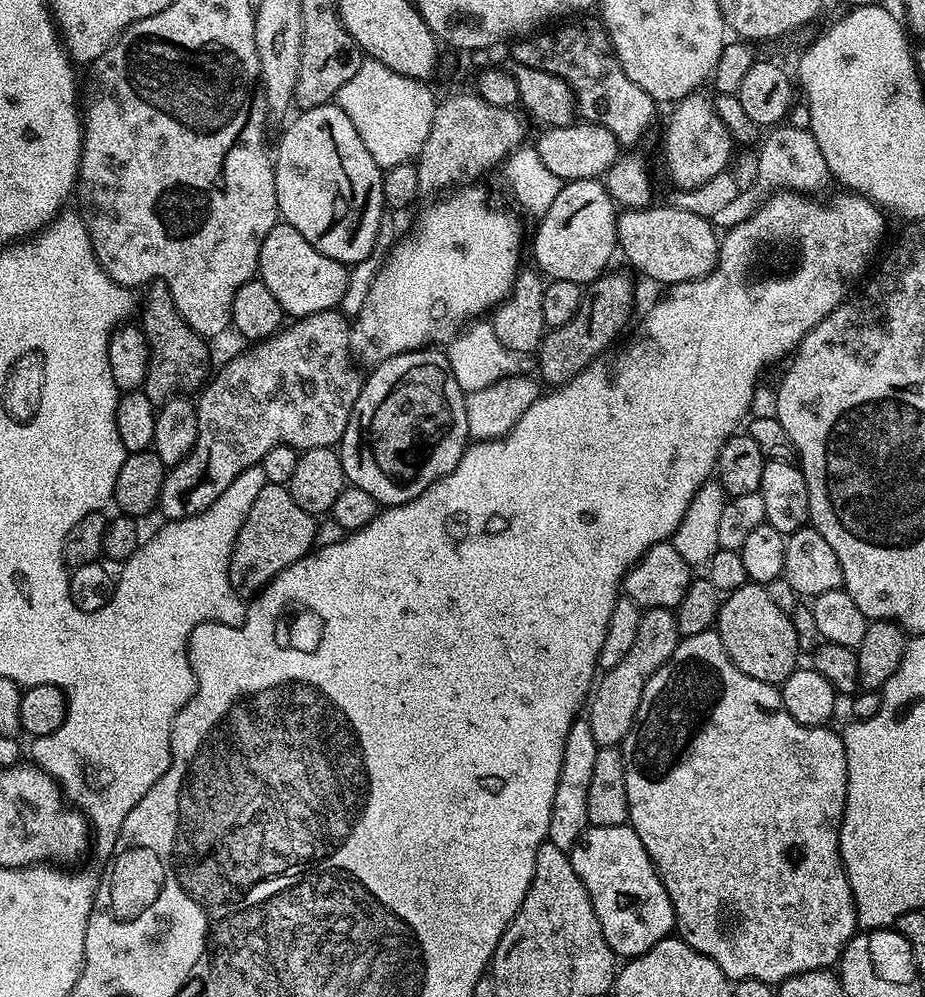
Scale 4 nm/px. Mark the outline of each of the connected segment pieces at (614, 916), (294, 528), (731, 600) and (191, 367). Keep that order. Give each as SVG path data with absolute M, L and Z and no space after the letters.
M628 824L622 826L589 827L580 841L572 848L572 865L582 878L582 886L590 894L590 902L594 906L594 914L598 914L598 922L602 926L602 934L610 946L610 950L620 958L640 956L649 952L659 940L667 940L676 928L676 915L668 897L666 886L660 881L656 867L652 865L646 846L642 846L642 838Z
M268 484L254 498L242 530L238 530L228 563L228 577L232 589L241 594L256 594L286 566L298 562L313 551L316 540L317 517L311 516L288 492L283 484Z
M749 582L727 593L721 599L714 630L720 635L730 662L734 662L742 674L758 678L758 682L779 686L798 667L796 659L801 659L802 653L791 615L774 606L774 601L766 595L762 584Z
M153 280L147 285L148 293L142 296L142 327L148 340L148 373L144 379L143 392L157 406L168 400L187 397L188 392L199 393L209 379L208 344L187 324L163 280Z

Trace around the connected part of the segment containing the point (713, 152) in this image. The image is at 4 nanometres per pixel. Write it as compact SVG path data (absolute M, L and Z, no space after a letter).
M702 90L691 92L675 103L666 130L666 162L671 180L687 192L699 188L714 176L723 173L732 156L733 133L722 122L713 99Z

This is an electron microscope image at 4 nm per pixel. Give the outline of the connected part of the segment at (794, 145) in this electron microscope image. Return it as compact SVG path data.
M778 126L771 129L766 140L761 141L756 164L754 185L743 189L745 196L752 196L752 207L758 209L761 200L775 191L797 191L801 194L816 194L831 183L832 175L809 129L793 126Z

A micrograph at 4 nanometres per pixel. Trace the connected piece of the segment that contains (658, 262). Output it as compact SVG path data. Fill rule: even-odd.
M679 206L625 209L617 215L617 247L640 273L663 286L671 286L698 280L716 268L720 240L713 229L709 219Z

